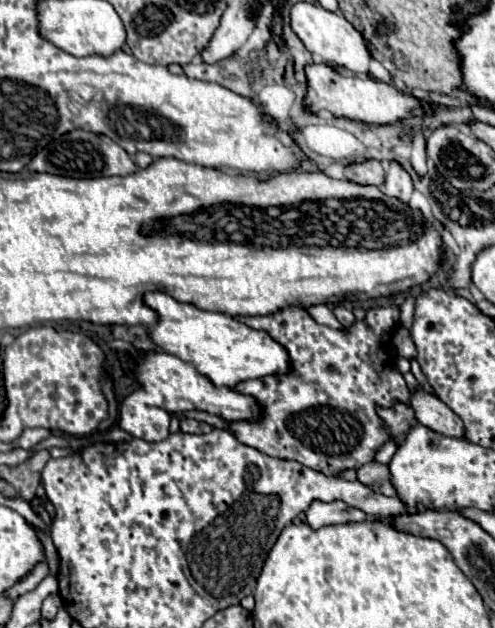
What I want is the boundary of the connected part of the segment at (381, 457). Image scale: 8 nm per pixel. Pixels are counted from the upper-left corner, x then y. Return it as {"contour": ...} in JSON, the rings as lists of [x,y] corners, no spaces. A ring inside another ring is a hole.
{"contour":[[[392,439],[392,441],[386,441],[384,447],[376,453],[376,461],[380,461],[380,463],[390,463],[390,457],[394,457],[396,449],[398,449],[398,443],[396,443],[394,439]]]}

